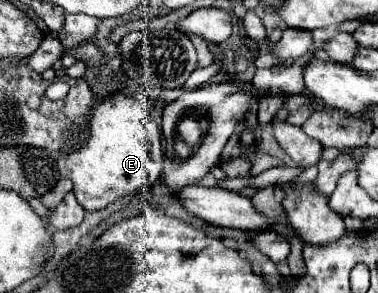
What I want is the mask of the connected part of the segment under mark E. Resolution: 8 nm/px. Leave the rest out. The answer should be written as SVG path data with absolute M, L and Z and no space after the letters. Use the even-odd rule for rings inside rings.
M111 93L93 111L93 135L79 153L57 159L59 175L73 181L77 203L85 211L99 211L117 197L129 195L143 185L153 185L163 171L161 133L149 117L145 103L123 93Z

